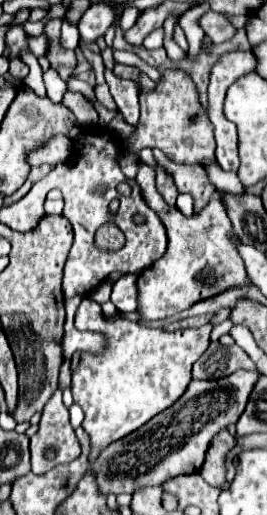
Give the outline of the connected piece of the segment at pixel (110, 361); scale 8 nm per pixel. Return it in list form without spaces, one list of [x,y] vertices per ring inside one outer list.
[[[87,296],[75,314],[77,330],[101,330],[109,338],[109,350],[101,358],[77,354],[71,358],[71,394],[85,412],[83,428],[91,436],[93,458],[115,440],[141,428],[153,416],[175,404],[191,382],[191,366],[209,346],[212,324],[201,328],[181,328],[175,332],[155,330],[129,318],[107,320],[101,308]]]

